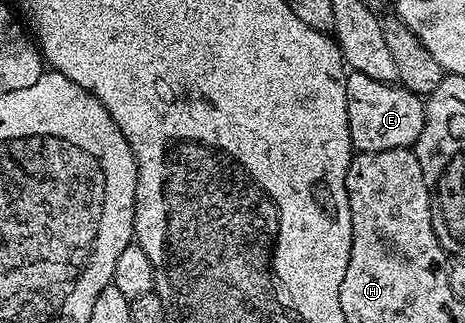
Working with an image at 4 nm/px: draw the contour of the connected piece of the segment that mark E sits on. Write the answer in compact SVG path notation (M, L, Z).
M350 71L345 77L345 85L347 86L347 126L351 130L351 142L353 143L353 147L358 153L382 152L383 150L395 150L396 148L412 149L414 145L416 145L419 134L425 125L425 100L422 99L422 97L417 96L413 92L408 92L408 90L403 87L394 86L393 84L384 84L375 78L367 78L367 74L363 74L362 72Z

